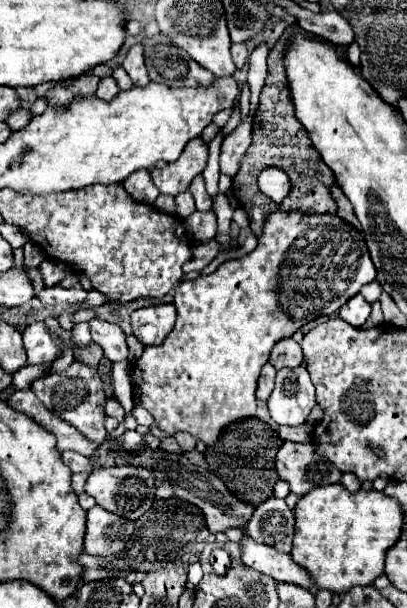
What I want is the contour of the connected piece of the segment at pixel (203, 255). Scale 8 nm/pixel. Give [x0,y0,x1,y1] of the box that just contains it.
[183,240,221,272]

